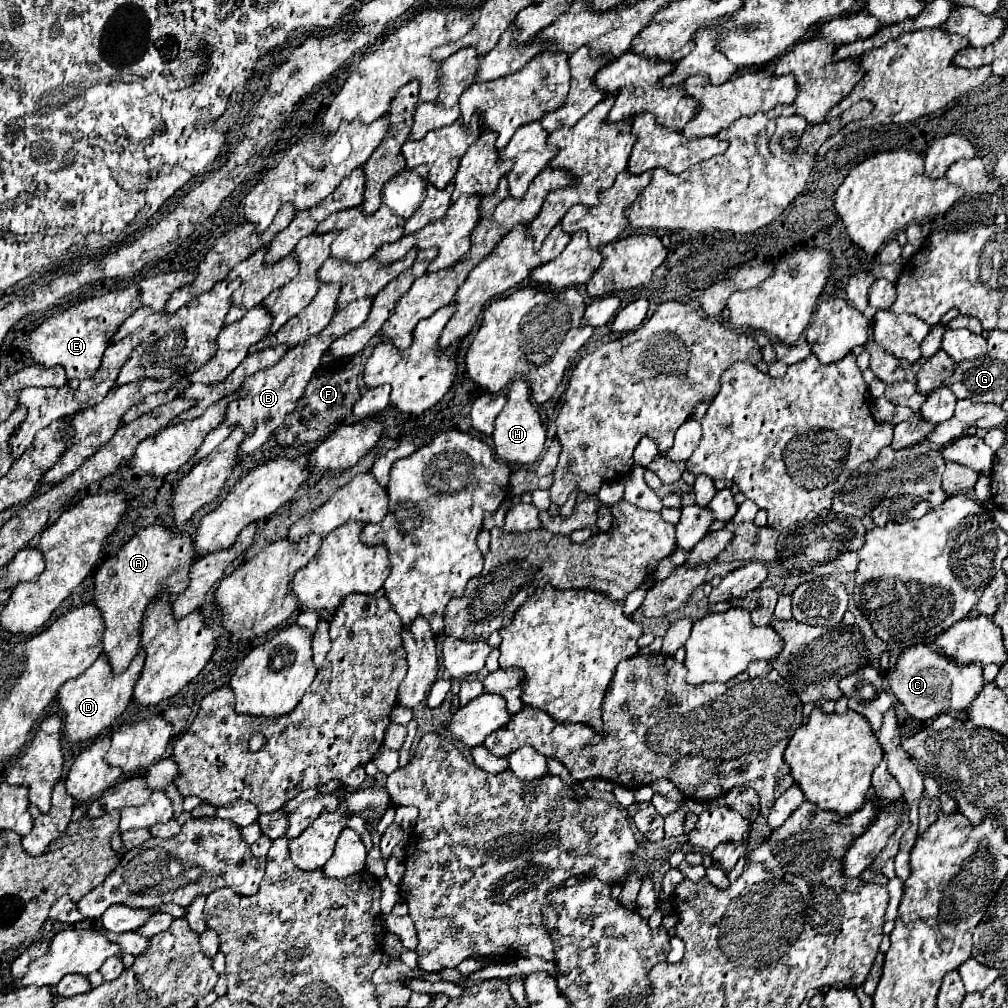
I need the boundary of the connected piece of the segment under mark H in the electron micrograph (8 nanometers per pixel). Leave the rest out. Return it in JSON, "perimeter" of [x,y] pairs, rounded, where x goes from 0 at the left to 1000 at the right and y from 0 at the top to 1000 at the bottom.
{"perimeter":[[[512,375],[508,379],[508,385],[504,387],[504,399],[502,399],[500,407],[496,409],[496,413],[492,415],[492,427],[490,427],[488,435],[490,435],[492,450],[502,458],[528,460],[536,454],[540,440],[542,440],[542,425],[538,421],[532,399],[528,397],[528,389],[518,375]]]}

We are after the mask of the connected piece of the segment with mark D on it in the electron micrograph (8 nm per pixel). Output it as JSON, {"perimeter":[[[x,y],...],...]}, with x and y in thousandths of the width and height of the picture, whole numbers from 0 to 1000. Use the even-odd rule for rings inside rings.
{"perimeter":[[[139,643],[139,647],[133,651],[133,655],[125,663],[125,667],[115,671],[115,669],[111,669],[111,663],[109,663],[109,657],[107,657],[105,649],[101,649],[83,669],[65,677],[60,683],[58,694],[60,694],[62,704],[65,708],[63,724],[65,724],[65,732],[69,736],[79,736],[79,734],[97,730],[103,722],[107,722],[125,704],[127,696],[131,694],[133,679],[141,669],[143,655],[145,655],[145,647]]]}

